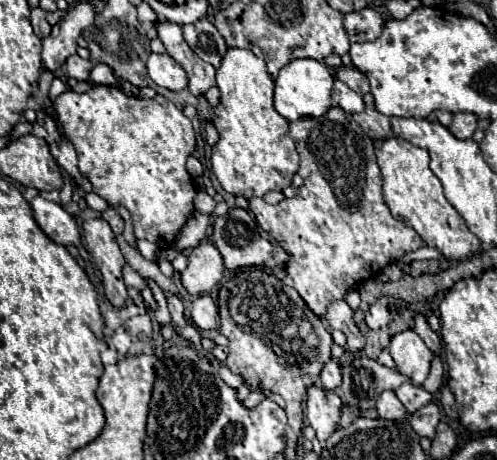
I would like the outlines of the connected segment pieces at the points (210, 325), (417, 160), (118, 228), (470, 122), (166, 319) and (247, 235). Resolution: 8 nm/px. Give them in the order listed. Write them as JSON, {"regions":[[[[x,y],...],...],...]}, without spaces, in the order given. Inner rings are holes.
{"regions":[[[[209,294],[191,302],[191,320],[199,330],[213,330],[219,326],[219,308]]],[[[389,136],[377,142],[377,164],[383,176],[383,200],[391,214],[413,228],[427,246],[435,246],[447,260],[463,260],[479,252],[481,240],[473,236],[459,216],[459,212],[447,202],[441,180],[429,168],[429,152],[399,136]]],[[[107,208],[107,210],[103,212],[103,218],[109,222],[109,226],[111,226],[111,230],[113,230],[115,234],[121,234],[121,232],[123,232],[123,218],[121,218],[113,208]]],[[[459,112],[453,116],[453,124],[449,126],[449,132],[459,140],[469,140],[473,136],[475,128],[477,128],[477,116]]],[[[147,280],[147,282],[149,282],[149,288],[151,288],[153,294],[155,294],[157,304],[159,304],[159,308],[155,310],[157,322],[159,322],[159,324],[171,324],[171,314],[169,314],[169,310],[167,310],[167,300],[165,300],[165,296],[161,294],[161,288],[159,288],[153,280]]],[[[231,208],[225,216],[219,216],[219,218],[213,220],[211,242],[221,252],[227,270],[251,268],[251,266],[273,268],[273,266],[285,266],[287,260],[289,260],[289,254],[281,246],[273,246],[267,240],[267,234],[261,232],[261,228],[255,222],[255,218],[243,208]]]]}

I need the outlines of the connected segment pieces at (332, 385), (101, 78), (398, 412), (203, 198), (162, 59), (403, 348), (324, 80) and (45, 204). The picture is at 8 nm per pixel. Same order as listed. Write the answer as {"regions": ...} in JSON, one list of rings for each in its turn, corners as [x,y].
{"regions":[[[[327,362],[321,372],[321,388],[327,392],[335,392],[341,386],[341,368],[337,362]]],[[[106,64],[96,65],[90,72],[90,82],[98,85],[117,86],[119,80]]],[[[387,390],[379,396],[377,400],[377,412],[381,418],[385,420],[405,420],[407,412],[405,412],[405,406],[399,402],[399,398],[395,396],[395,392]]],[[[198,191],[196,197],[194,198],[195,209],[202,214],[211,215],[216,207],[216,204],[215,200],[203,191]]],[[[153,54],[147,60],[147,70],[149,76],[163,88],[169,90],[183,90],[187,88],[187,74],[185,70],[169,56],[169,54]]],[[[405,330],[395,334],[389,344],[391,356],[401,374],[411,378],[411,384],[421,386],[429,374],[429,366],[433,360],[433,352],[425,346],[425,342],[413,330]]],[[[291,60],[287,66],[281,68],[275,80],[275,110],[287,120],[301,120],[301,118],[321,118],[331,108],[331,86],[333,74],[331,70],[319,60]]],[[[35,196],[31,200],[33,216],[41,230],[61,246],[81,246],[81,234],[75,218],[63,210],[61,204],[49,202],[41,196]]]]}

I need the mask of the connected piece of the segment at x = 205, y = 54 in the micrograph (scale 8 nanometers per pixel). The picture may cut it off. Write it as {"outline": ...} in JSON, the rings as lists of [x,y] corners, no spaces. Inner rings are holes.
{"outline":[[[207,18],[183,26],[183,38],[201,60],[213,64],[215,68],[221,64],[221,58],[227,52],[223,36]]]}

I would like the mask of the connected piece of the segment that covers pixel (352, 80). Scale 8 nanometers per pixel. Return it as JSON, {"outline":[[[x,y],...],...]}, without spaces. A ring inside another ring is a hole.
{"outline":[[[351,66],[351,68],[339,68],[337,70],[337,74],[335,74],[339,80],[343,80],[351,90],[355,90],[357,92],[357,88],[363,88],[363,74],[355,68],[355,66]]]}

